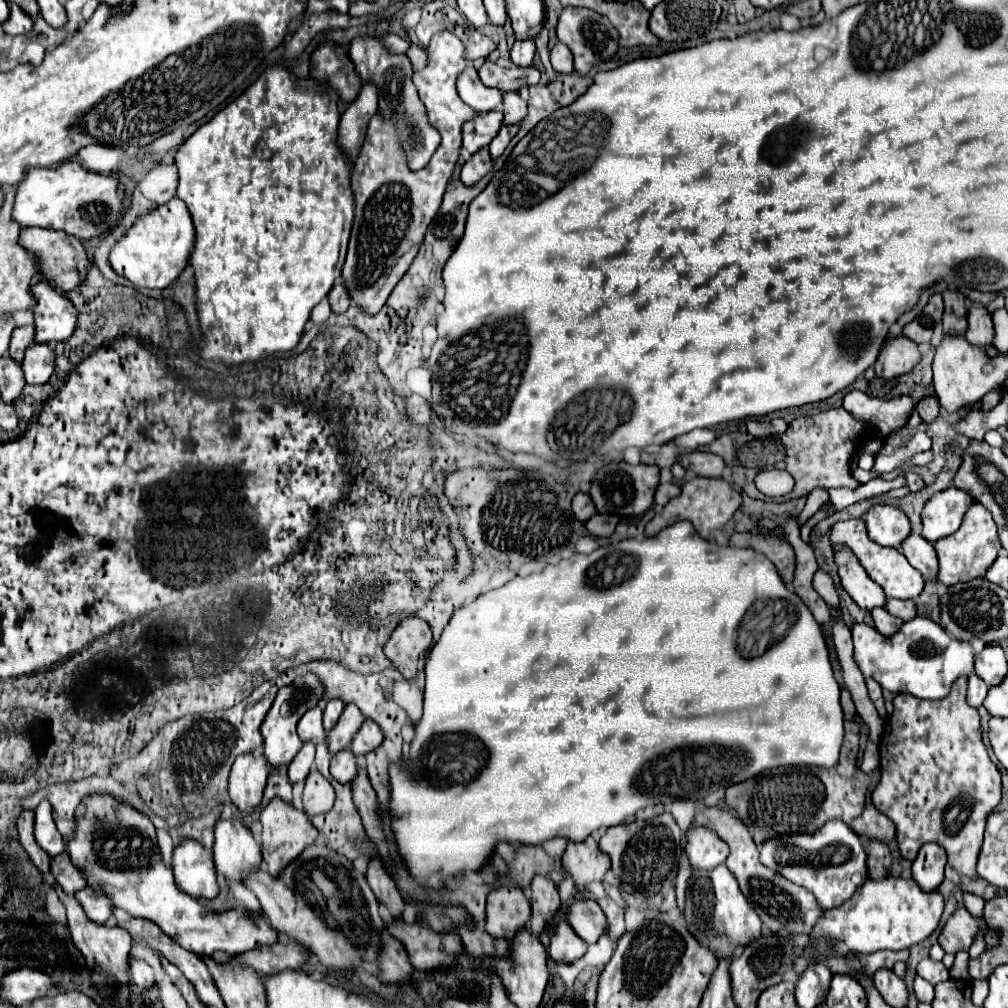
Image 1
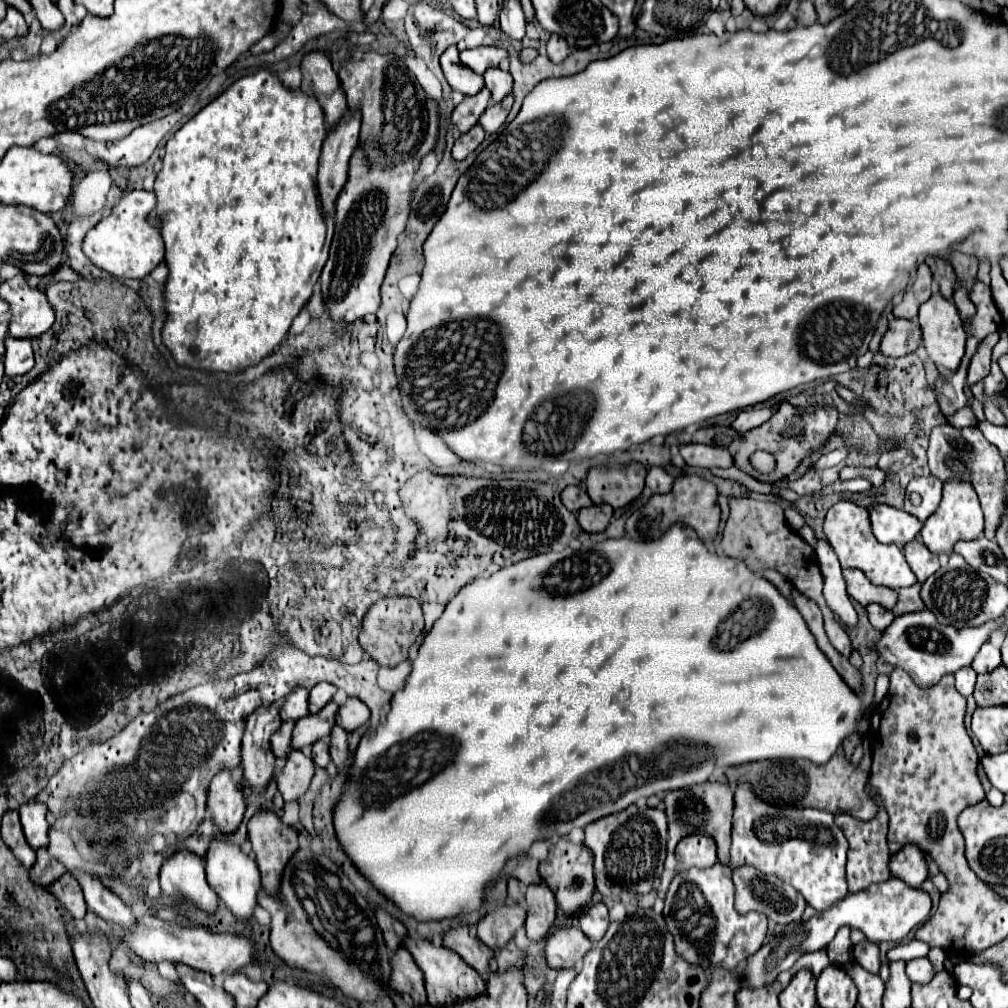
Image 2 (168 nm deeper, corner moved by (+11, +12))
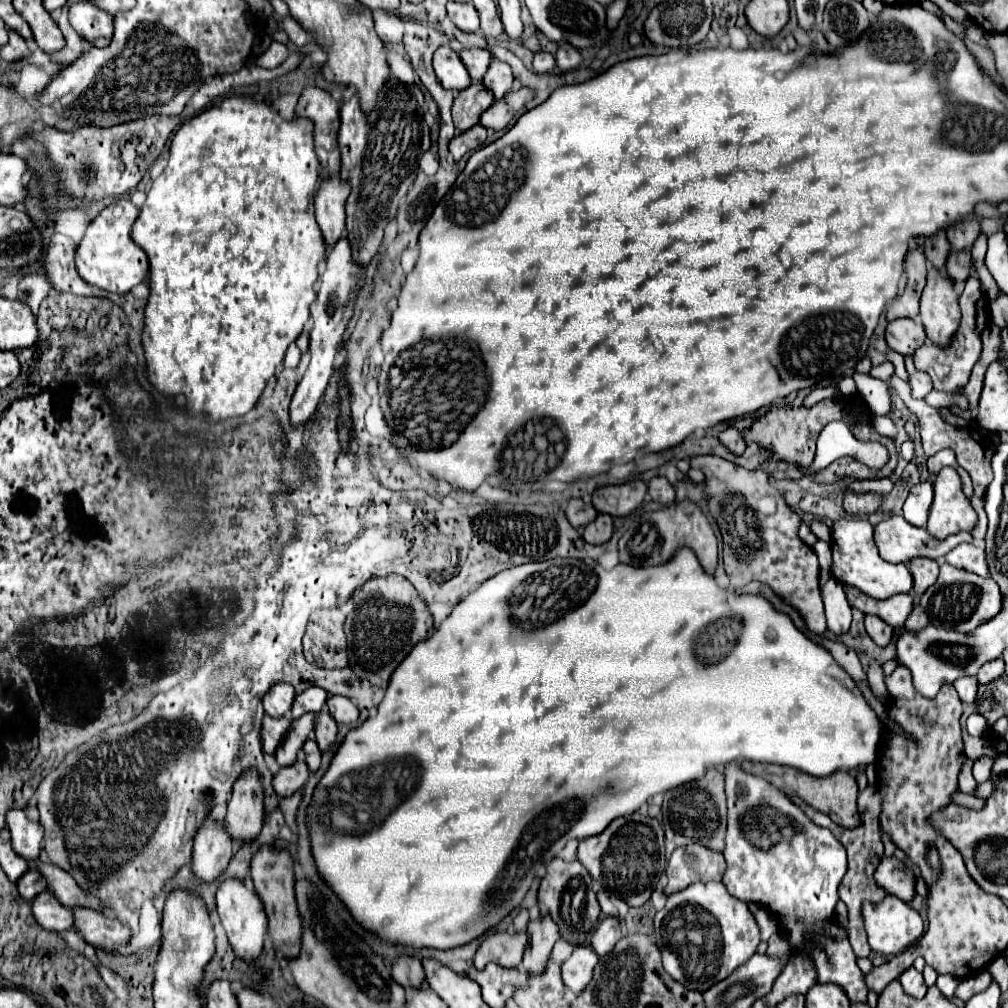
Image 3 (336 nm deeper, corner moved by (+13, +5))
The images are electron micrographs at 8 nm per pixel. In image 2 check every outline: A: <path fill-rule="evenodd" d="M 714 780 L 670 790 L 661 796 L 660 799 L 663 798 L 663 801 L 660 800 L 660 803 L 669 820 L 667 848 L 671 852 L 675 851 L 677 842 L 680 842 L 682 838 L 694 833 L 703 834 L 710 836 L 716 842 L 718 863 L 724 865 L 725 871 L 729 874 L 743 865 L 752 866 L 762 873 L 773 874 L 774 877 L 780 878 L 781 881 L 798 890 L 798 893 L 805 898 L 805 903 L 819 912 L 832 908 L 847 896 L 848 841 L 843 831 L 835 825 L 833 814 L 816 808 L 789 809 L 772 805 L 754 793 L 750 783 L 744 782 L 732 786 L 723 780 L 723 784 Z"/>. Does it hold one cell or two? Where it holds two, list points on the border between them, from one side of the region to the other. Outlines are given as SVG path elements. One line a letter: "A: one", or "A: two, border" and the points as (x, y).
A: two, border (733, 786), (731, 843), (729, 859), (724, 865)

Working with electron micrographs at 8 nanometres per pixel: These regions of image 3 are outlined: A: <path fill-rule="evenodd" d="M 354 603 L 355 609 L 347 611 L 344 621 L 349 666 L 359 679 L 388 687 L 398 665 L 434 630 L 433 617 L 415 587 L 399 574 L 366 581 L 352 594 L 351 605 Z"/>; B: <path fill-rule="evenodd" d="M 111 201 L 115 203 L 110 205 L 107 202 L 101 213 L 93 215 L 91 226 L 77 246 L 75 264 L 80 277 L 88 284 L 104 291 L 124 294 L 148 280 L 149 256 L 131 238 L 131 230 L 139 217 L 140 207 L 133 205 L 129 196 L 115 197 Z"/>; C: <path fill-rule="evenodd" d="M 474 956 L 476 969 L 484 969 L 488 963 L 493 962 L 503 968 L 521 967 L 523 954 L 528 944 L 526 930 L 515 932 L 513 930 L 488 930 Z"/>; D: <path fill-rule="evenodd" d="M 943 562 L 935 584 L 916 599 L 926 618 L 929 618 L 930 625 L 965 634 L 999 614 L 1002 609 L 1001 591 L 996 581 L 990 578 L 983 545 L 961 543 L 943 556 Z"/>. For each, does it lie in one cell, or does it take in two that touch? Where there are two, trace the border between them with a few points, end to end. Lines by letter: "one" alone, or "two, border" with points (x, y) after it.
A: one
B: one
C: one
D: two, border (944, 562), (946, 561), (955, 567), (989, 578)

